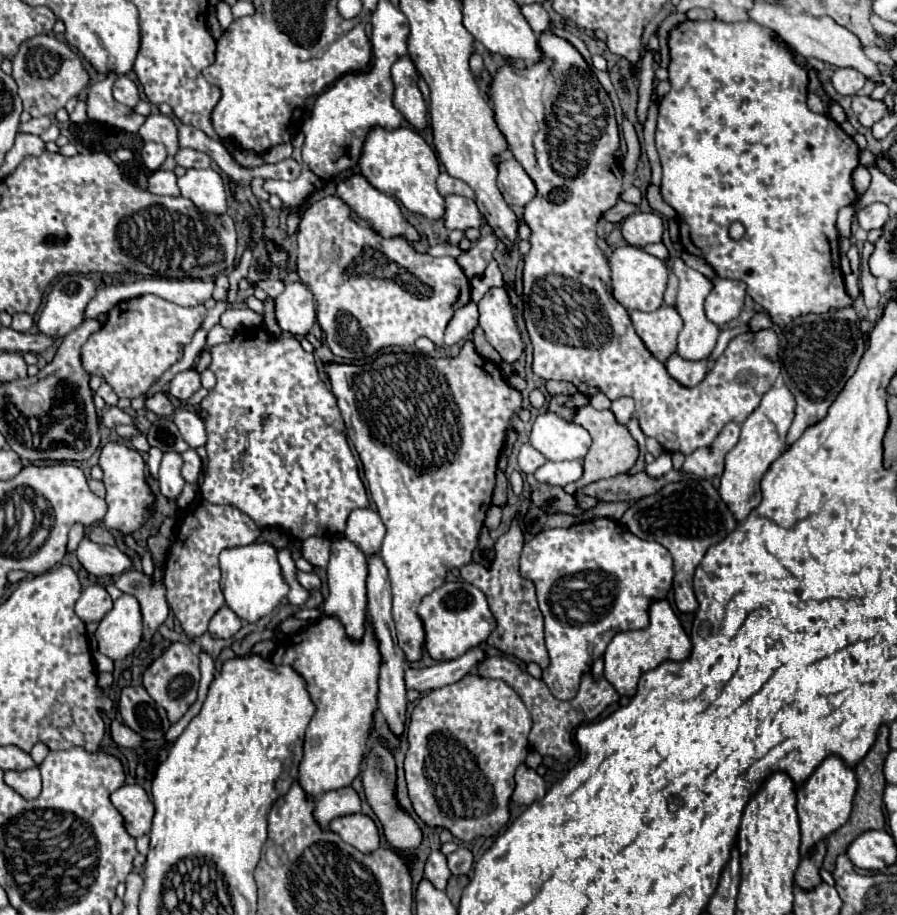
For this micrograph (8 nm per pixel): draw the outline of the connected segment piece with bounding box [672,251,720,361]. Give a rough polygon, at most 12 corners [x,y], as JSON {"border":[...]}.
{"border":[[676,253],[676,311],[684,327],[676,353],[686,361],[710,355],[718,327],[704,315],[712,283]]}

